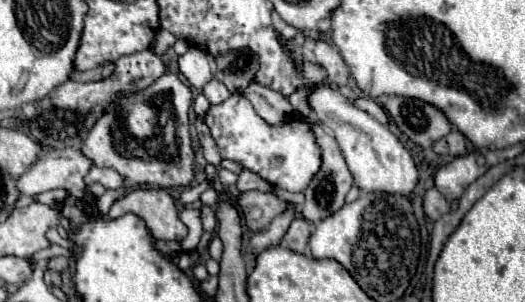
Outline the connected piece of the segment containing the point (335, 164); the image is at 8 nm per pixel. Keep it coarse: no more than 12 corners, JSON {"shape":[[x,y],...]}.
{"shape":[[313,117],[321,169],[305,189],[303,217],[319,223],[345,203],[353,177],[335,137]]}

